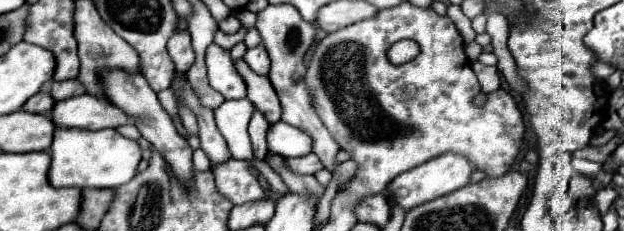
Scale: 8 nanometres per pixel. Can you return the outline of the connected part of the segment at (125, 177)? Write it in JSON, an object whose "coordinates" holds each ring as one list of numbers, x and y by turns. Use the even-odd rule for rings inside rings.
{"coordinates":[[113,128,103,130,55,130,51,144,51,170,49,182,55,188,119,188,127,184,141,162,141,146,135,140,121,136]]}

